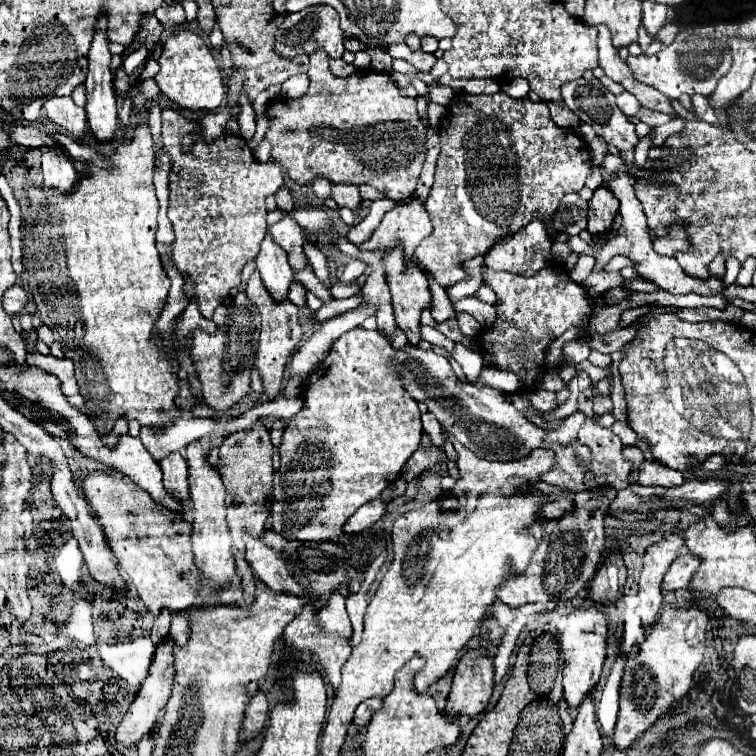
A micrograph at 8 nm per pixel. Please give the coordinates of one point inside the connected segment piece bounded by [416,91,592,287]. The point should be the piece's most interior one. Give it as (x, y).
(503, 161)

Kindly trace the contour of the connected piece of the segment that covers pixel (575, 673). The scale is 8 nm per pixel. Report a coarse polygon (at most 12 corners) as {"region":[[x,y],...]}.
{"region":[[574,607],[560,637],[574,713],[606,659],[608,615]]}

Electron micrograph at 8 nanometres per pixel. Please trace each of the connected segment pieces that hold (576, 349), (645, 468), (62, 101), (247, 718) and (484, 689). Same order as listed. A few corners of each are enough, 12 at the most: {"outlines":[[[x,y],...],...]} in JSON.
{"outlines":[[[583,339],[565,343],[564,361],[575,365],[588,359]],[[642,463],[640,485],[676,487],[684,475],[660,463]],[[52,97],[42,109],[74,137],[86,131],[86,111],[72,97]],[[264,691],[250,697],[244,711],[242,737],[252,735],[264,727],[268,717],[268,701]],[[468,649],[448,715],[476,715],[494,693],[494,661]]]}

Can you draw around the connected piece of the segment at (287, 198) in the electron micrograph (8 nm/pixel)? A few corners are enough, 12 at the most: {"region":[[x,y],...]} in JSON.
{"region":[[286,185],[276,193],[278,209],[294,209],[292,191]]}

